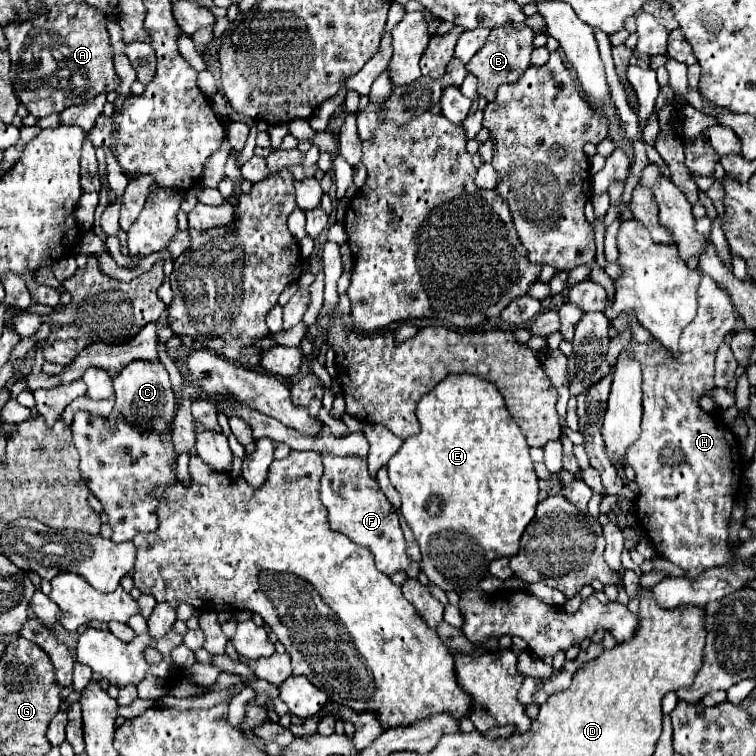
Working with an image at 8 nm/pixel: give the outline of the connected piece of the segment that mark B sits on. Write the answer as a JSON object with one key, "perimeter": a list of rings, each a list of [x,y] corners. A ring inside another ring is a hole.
{"perimeter":[[[508,24],[490,32],[486,44],[468,62],[468,72],[478,78],[478,94],[488,102],[494,100],[498,86],[516,82],[524,70],[530,66],[530,56],[534,50],[534,32],[526,24]]]}

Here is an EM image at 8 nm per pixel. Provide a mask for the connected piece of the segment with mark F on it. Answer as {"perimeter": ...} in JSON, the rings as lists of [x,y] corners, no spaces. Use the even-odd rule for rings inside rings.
{"perimeter":[[[320,452],[324,474],[320,480],[320,498],[328,508],[328,520],[332,530],[342,532],[352,542],[370,548],[376,558],[376,568],[388,576],[396,572],[406,572],[412,558],[406,554],[406,538],[400,526],[396,508],[390,504],[378,482],[370,476],[366,458],[360,456],[336,456],[330,452]]]}

